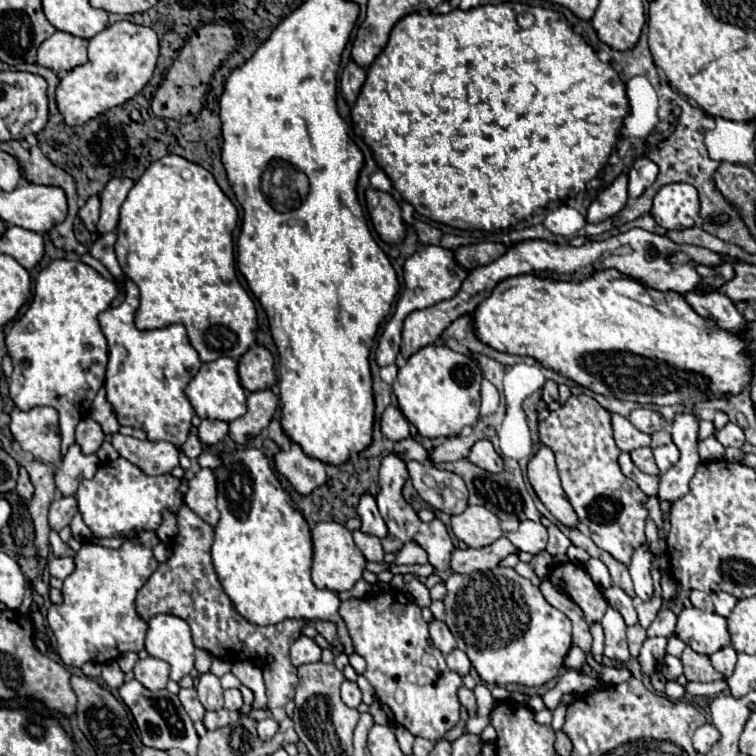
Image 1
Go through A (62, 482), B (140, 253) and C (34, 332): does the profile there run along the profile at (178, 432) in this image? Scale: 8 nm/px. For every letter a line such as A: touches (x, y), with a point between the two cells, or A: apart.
A: apart
B: touches (161, 327)
C: touches (106, 343)

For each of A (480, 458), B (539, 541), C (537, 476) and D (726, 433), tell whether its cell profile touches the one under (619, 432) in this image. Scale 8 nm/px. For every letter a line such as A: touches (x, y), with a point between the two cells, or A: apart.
A: apart
B: apart
C: apart
D: apart

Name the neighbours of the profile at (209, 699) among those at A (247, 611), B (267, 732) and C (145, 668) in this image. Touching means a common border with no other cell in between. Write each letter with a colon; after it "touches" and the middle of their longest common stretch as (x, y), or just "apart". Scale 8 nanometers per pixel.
A: apart
B: apart
C: apart

